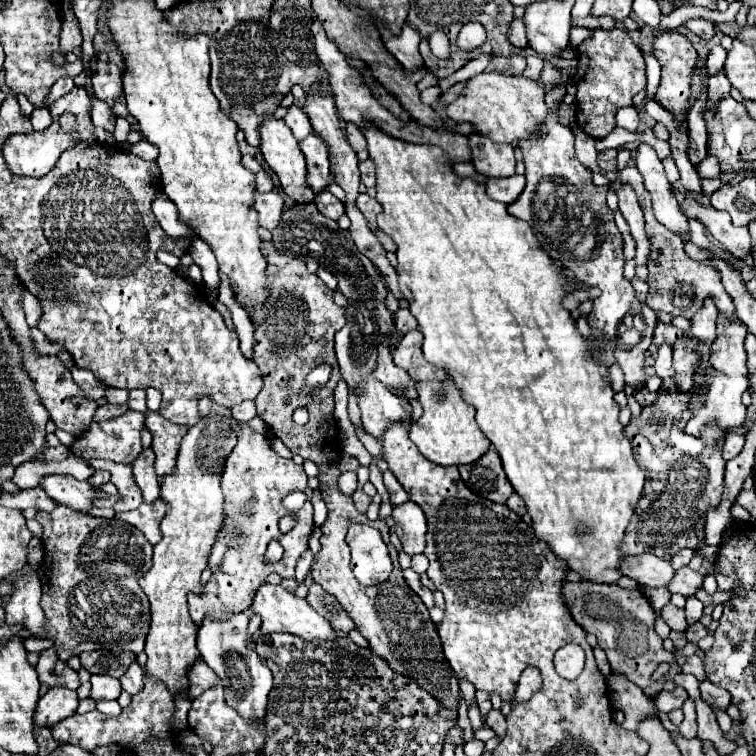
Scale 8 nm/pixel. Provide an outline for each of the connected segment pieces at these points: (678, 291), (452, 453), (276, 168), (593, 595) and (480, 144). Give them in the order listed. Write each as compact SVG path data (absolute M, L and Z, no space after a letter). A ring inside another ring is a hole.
M627 166L625 170L621 170L619 178L621 178L621 182L627 182L635 188L635 192L639 196L639 204L641 204L643 214L645 214L645 232L647 232L649 242L651 242L651 254L649 254L649 264L647 264L647 268L649 268L647 306L657 310L657 312L659 310L669 312L671 316L691 318L697 312L697 308L701 308L705 298L713 298L721 314L733 316L735 314L735 304L721 284L721 274L713 266L709 266L707 262L691 260L683 250L681 238L673 236L663 224L659 224L655 220L653 210L651 210L651 196L643 186L643 176L639 174L639 170L635 166Z
M453 380L417 382L415 388L423 406L423 416L411 424L409 436L427 460L439 466L461 466L479 460L489 450L491 442L475 422L475 408L463 400L461 390L457 390Z
M265 120L259 128L261 132L261 154L265 158L265 162L271 166L271 170L279 176L279 182L281 182L281 188L283 192L297 204L311 204L313 202L313 190L309 188L307 184L307 166L305 166L305 158L303 158L303 152L295 140L295 136L289 132L287 124L283 120Z
M581 580L577 584L565 582L563 596L567 600L567 606L569 606L575 622L585 632L591 632L597 636L599 646L607 654L611 670L625 674L633 684L637 684L645 692L645 696L655 696L663 688L663 684L667 680L673 680L673 676L681 670L681 666L675 662L673 654L663 648L663 640L655 632L657 614L639 588L625 590L617 584L597 584L597 582ZM663 662L669 664L667 676L657 682L651 680L651 674Z
M471 134L469 146L473 152L473 166L485 178L507 178L515 174L515 154L511 144Z

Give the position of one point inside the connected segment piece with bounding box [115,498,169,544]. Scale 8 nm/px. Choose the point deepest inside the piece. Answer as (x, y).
(147, 517)

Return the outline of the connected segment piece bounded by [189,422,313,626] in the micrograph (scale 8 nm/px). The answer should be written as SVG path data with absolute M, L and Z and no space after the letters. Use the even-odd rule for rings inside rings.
M245 422L237 424L237 446L225 458L221 490L225 496L225 518L221 530L217 532L217 540L213 544L211 554L223 554L223 560L211 560L209 568L213 574L207 582L207 592L203 592L201 596L189 594L191 618L197 626L201 626L205 614L215 620L229 620L231 616L245 612L253 602L257 588L265 582L265 578L271 572L277 572L281 578L293 578L295 564L299 556L309 548L307 540L313 532L313 490L307 486L307 474L303 466L297 466L293 460L285 460L279 454L275 454L269 440L263 434L251 430ZM293 490L305 492L307 504L297 512L297 526L291 532L281 534L279 520L289 514L289 510L283 508L283 498ZM271 540L277 540L285 550L283 558L273 564L265 562L265 550Z

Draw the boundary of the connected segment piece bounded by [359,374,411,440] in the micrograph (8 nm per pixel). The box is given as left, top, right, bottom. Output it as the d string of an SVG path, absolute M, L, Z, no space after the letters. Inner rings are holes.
M369 374L367 380L361 384L359 408L361 408L361 420L363 420L365 432L369 432L377 440L383 438L383 432L391 424L411 422L409 420L411 418L409 400L393 396L389 388L373 380L373 374Z

